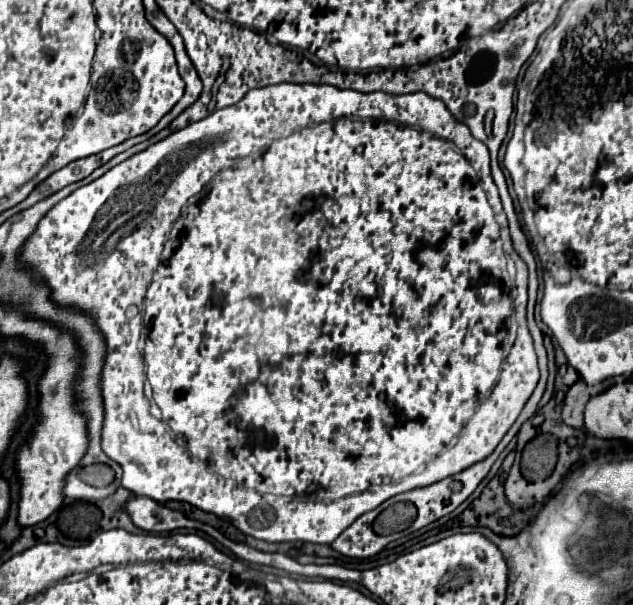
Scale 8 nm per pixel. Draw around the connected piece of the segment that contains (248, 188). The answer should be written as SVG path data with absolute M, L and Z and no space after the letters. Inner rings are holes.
M279 84L275 88L259 88L259 90L251 90L247 92L237 104L221 108L217 112L213 112L211 116L189 124L187 128L173 132L171 136L167 136L165 140L149 146L147 150L131 156L129 160L117 164L115 168L111 168L107 174L103 174L101 178L93 180L87 186L77 188L73 194L69 194L67 198L63 198L59 204L55 204L55 208L51 208L37 224L35 232L25 240L25 244L19 248L19 256L17 256L19 264L23 270L31 272L33 278L41 278L49 290L51 290L51 300L57 302L61 308L69 308L73 312L85 312L93 324L99 328L99 332L103 334L105 340L105 364L101 370L101 378L99 378L99 388L101 388L101 396L103 396L103 408L105 408L105 418L103 418L103 428L101 428L101 448L103 452L117 462L123 468L123 476L121 476L121 486L129 492L133 492L135 496L147 496L155 502L169 502L169 500L179 500L179 502L187 502L191 506L197 506L205 512L211 512L223 520L229 520L233 526L237 526L243 534L249 534L253 538L265 540L270 543L281 542L295 542L301 540L303 543L313 544L331 544L345 528L349 528L361 514L377 508L379 504L383 504L385 500L389 500L391 496L397 496L401 492L413 490L413 488L423 488L423 486L431 486L433 482L445 480L449 476L455 476L463 470L467 470L469 466L477 464L479 460L485 460L501 442L501 438L507 434L507 430L513 426L513 422L517 420L517 416L521 414L525 402L529 400L531 392L535 390L537 382L539 382L539 368L537 368L537 354L533 348L533 338L529 332L527 324L527 303L528 303L528 268L524 261L519 257L513 248L507 216L503 210L502 203L499 202L499 194L497 194L497 186L493 178L491 178L491 170L489 170L489 150L483 142L479 142L477 138L471 136L467 124L459 122L449 110L447 106L437 100L431 98L429 94L423 92L415 92L415 94L387 94L387 92L371 92L371 94L361 94L355 90L335 90L331 86L315 86L315 84ZM191 196L195 196L195 204L185 204ZM437 252L439 252L439 260L443 256L443 262L439 262L439 276L437 276ZM142 302L140 313L141 316L127 316L127 310L133 308L135 304ZM517 322L517 330L513 332L513 324ZM145 371L147 377L147 385L152 389L152 396L150 399L151 408L150 413L158 420L155 420L149 414L149 400L143 394L143 382L145 382ZM171 430L177 438L183 440L183 444L179 444L175 440L175 436L171 436Z

